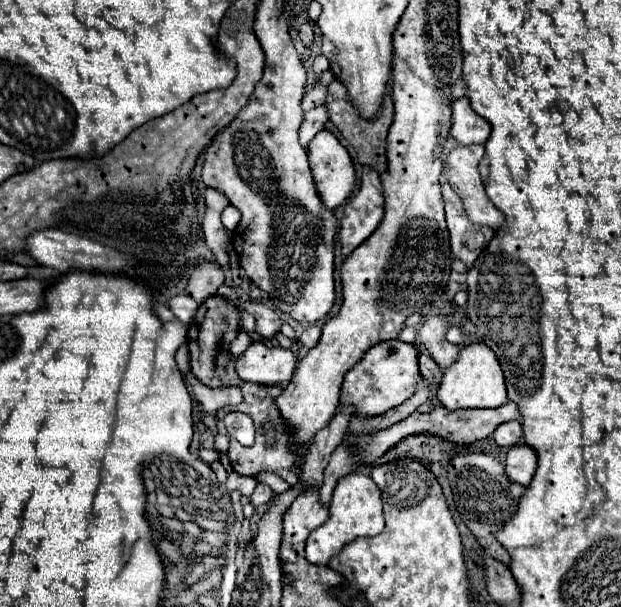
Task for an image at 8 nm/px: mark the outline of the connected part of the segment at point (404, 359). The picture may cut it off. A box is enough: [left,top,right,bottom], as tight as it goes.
[341,341,419,415]

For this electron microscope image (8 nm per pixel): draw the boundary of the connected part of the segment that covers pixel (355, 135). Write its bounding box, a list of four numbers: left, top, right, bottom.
[325,79,393,173]

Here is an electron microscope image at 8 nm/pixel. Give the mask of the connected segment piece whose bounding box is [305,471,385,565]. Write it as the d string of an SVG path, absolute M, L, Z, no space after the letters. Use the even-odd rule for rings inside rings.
M355 471L339 479L335 491L333 491L333 501L329 505L329 519L311 531L307 545L305 545L305 555L311 563L315 565L327 565L329 559L341 551L347 543L355 541L357 537L371 537L381 533L385 527L383 521L383 505L381 505L381 491L373 483L371 477Z

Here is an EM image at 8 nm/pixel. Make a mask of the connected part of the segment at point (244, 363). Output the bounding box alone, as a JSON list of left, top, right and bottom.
[235,341,297,385]

